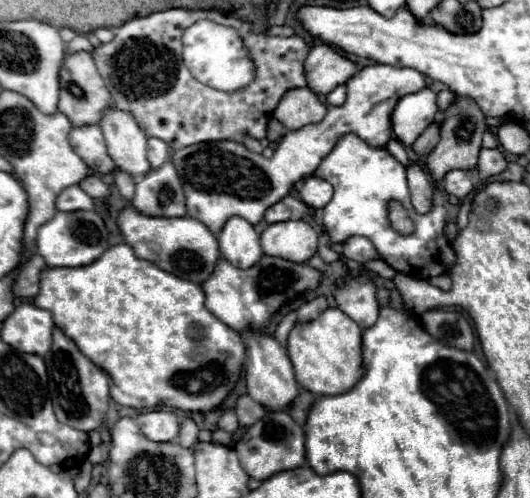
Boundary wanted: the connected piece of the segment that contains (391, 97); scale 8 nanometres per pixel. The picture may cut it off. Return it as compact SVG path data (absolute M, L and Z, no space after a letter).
M373 64L355 74L345 86L347 100L343 106L329 108L327 116L321 122L285 132L271 158L255 154L233 140L201 142L177 150L173 154L173 162L181 172L183 192L187 194L187 216L201 220L215 236L231 216L241 216L251 224L261 222L265 210L285 198L299 178L315 172L339 136L353 132L371 146L387 146L393 134L391 112L397 100L425 88L425 78L413 68Z

